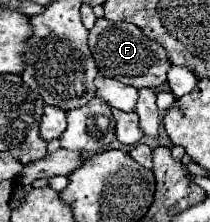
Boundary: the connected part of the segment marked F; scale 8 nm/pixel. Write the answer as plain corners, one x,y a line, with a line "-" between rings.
99,18
93,30
89,32
89,48
93,52
101,76
115,78
133,88
159,88
165,82
167,70
171,68
167,52
157,42
143,36
143,32
129,22
111,22

